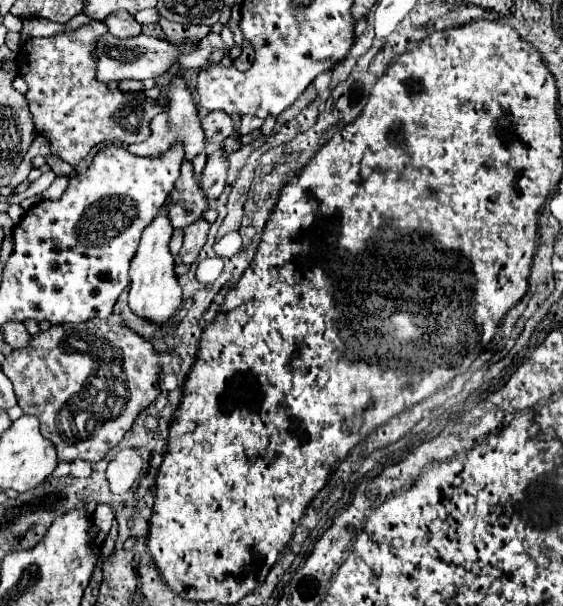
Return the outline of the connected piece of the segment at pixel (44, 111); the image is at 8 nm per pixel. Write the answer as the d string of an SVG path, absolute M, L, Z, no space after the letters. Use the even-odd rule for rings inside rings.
M92 23L72 33L58 33L48 39L30 39L26 49L16 59L20 77L28 83L26 101L34 117L34 125L40 135L50 141L52 155L76 167L92 147L102 141L140 143L148 137L148 123L164 107L144 95L124 95L118 89L110 91L94 77L92 43L104 35L108 27L104 23ZM130 107L130 115L126 113Z

